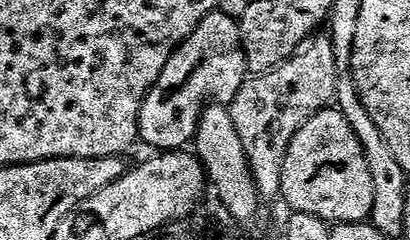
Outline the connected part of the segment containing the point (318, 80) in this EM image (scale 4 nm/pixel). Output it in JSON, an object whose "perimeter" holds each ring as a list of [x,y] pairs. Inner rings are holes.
{"perimeter":[[[321,32],[309,38],[285,62],[281,62],[268,74],[246,77],[245,83],[239,88],[235,100],[228,107],[228,121],[235,128],[239,144],[249,159],[249,170],[253,173],[253,180],[262,199],[277,198],[281,189],[281,165],[285,159],[285,149],[289,146],[295,132],[311,120],[311,116],[326,109],[337,96],[337,57],[333,47],[332,37]]]}

